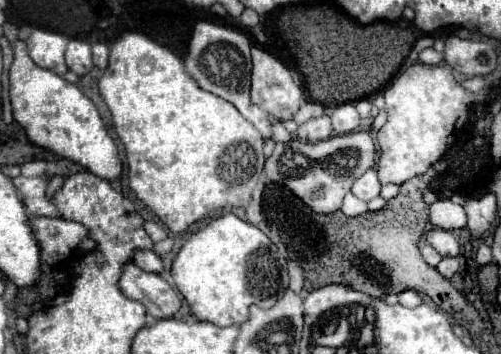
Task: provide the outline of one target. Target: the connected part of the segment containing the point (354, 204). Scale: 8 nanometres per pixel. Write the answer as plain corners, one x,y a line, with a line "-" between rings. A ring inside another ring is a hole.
347,193
345,199
343,199
343,207
341,207
341,211
343,211
347,217
357,217
357,215
367,213
369,209
367,209
367,203
365,203
365,201
357,199
353,193

